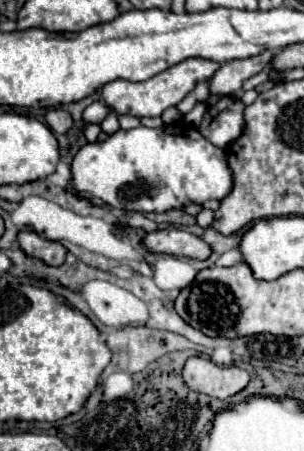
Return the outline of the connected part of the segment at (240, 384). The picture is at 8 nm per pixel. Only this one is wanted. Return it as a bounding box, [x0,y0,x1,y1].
[183,357,249,399]

